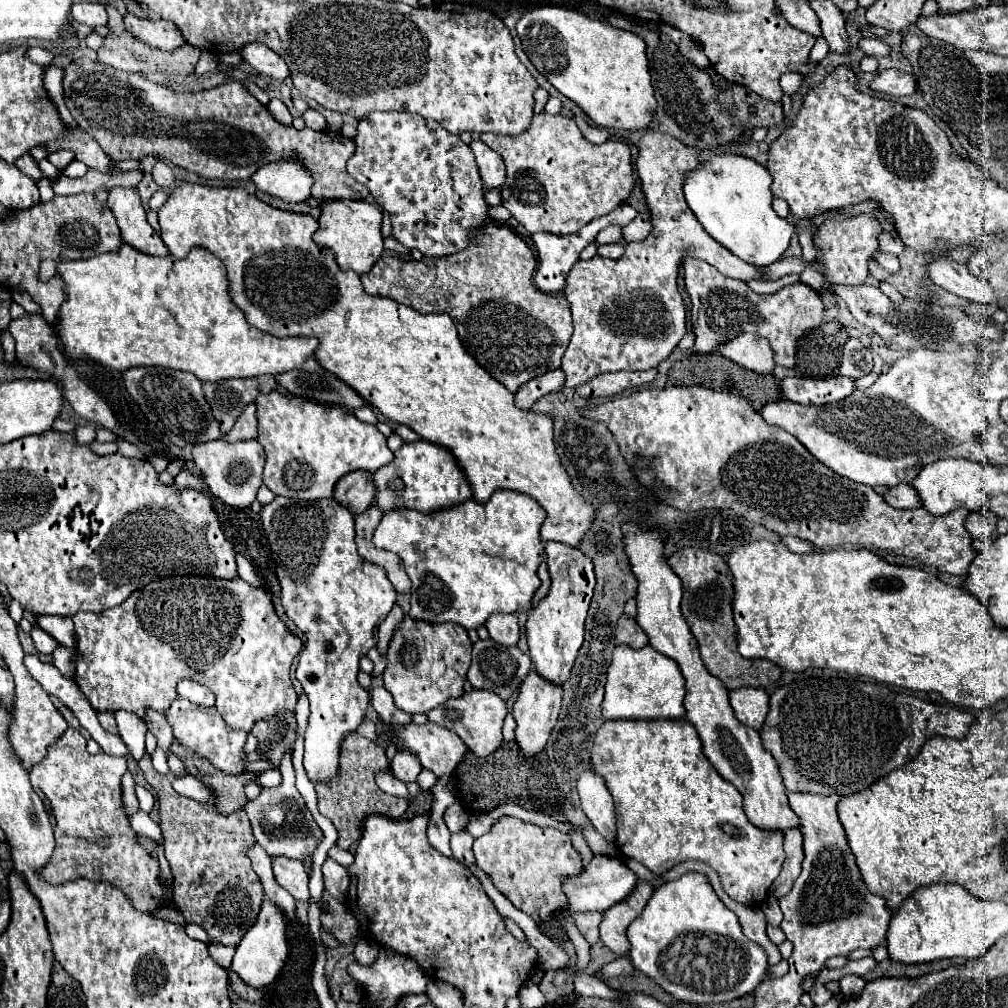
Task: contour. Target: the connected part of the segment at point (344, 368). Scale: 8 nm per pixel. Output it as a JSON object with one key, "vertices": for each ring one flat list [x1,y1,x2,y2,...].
{"vertices":[[182,181,182,183,178,183,172,189,168,201,158,209,158,219,160,219,160,229,162,229,160,237,162,237,164,245,168,247,170,255,174,255,176,259,184,259,194,245,202,245,208,251,212,251,224,263,224,267,228,269,232,299,246,313,246,319,254,327,258,327,258,329,262,329,266,333,272,333,276,337,318,337,320,343,316,349,316,359,320,361,320,365,324,369,330,369,330,373,334,373,344,383,348,383,352,389,356,389,384,417,410,427,412,431,416,431,426,441,432,441,432,443,438,443,442,447,448,447,452,451,452,455,458,459,458,463,462,465,464,473,468,475,468,481,470,481,470,485,474,489,474,499,484,503,484,501,490,499,490,495,496,489,522,491,522,493,534,497,548,513,546,521,540,527,542,541,558,541,558,543,566,543,566,545,572,545,572,547,576,547,578,543,584,541,584,537,588,535,588,531,592,529,592,525,596,521,596,509,574,489,572,477,568,475,566,467,562,465,560,455,556,453,556,445,554,445,554,419,552,419,552,415,550,413,534,413,530,409,526,409,526,411,518,409,514,405,514,393,508,393,508,389,504,389,504,385,500,385,500,381,492,379,490,373,486,369,482,369,478,365,478,361,466,353,466,349,460,343,458,331,456,331,456,327,454,327,454,323,452,323,452,319,448,315,420,315,412,307,404,307,402,303,398,303,394,299,380,297,380,295,368,295,364,291,362,283,360,283,360,277,356,273,352,273,352,271,342,271,336,265,334,253,330,249,318,245,312,239,312,235,318,229,318,221,312,215,308,215,308,213,294,213,294,211,282,211,282,209,276,209,276,207,270,207,268,203,260,201,256,195,250,195,242,187,206,187,206,185,194,185,194,183]]}

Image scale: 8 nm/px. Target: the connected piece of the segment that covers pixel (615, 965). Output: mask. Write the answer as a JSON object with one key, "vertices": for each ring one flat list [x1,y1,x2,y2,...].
{"vertices":[[622,957,604,965,594,976,600,980,620,975,633,975,636,972,629,957]]}

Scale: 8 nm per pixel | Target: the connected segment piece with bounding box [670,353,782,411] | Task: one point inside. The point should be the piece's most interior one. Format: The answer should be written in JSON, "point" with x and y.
{"point":[711,370]}

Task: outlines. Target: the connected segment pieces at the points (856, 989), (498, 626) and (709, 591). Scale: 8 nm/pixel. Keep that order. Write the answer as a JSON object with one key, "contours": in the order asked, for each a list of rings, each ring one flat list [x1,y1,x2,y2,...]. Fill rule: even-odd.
{"contours":[[[846,975,840,979,840,989,844,993,846,999,854,999,856,995,862,993,864,989,864,979,858,977,858,975]],[[494,613,486,621,486,629,490,631,490,637,506,647,512,647,518,643,520,637,520,627,518,627,518,617,516,615,502,615]],[[684,547,676,551,670,559,672,571,682,579,682,615,694,633,702,661,706,669,724,681,724,685,732,689,740,687,756,687,764,689,776,685,782,677,782,669,776,667,772,661,766,659,744,659,738,653,738,629,734,623,732,613,732,599,734,599,734,585,732,575,728,573,728,563,722,555,714,551,706,551,700,547]]]}

